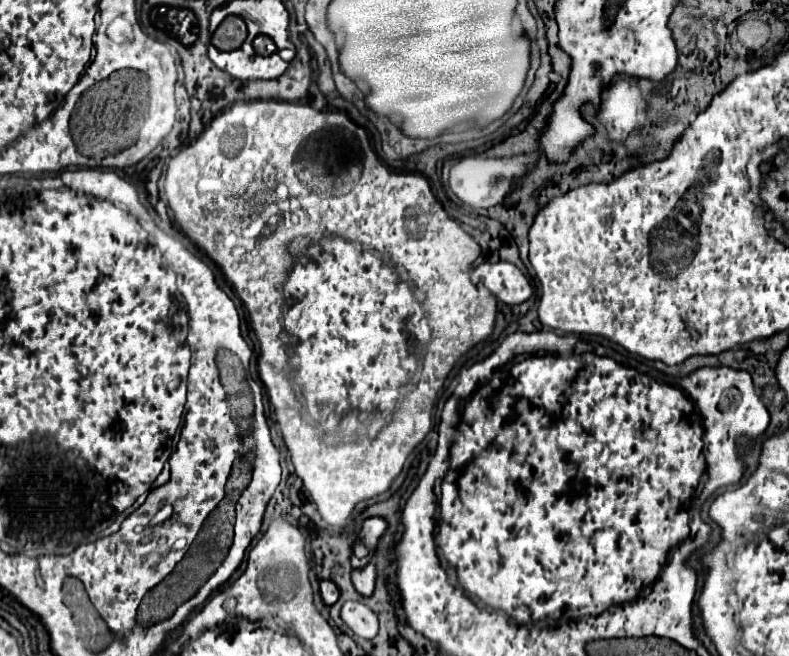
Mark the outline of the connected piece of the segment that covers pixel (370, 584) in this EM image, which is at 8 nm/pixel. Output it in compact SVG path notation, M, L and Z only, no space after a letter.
M369 562L365 568L353 570L353 582L355 588L359 590L359 594L363 596L371 596L375 590L375 578L377 578L377 568L373 562Z

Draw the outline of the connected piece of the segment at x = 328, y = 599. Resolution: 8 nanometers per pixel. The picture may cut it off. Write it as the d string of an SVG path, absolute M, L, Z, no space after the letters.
M323 580L323 582L321 582L321 596L323 596L323 602L325 602L327 606L335 604L335 602L339 600L339 588L335 586L335 582Z

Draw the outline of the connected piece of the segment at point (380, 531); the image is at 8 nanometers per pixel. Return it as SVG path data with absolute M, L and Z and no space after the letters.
M367 518L367 520L363 522L361 534L359 534L359 542L365 544L371 552L375 552L381 536L383 536L385 530L387 530L387 526L389 526L389 524L387 524L387 520L383 520L383 518Z

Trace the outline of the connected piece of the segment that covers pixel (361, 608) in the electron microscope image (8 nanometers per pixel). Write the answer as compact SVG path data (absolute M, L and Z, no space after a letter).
M347 600L341 610L341 618L357 636L373 638L377 634L379 620L375 612L361 600Z

